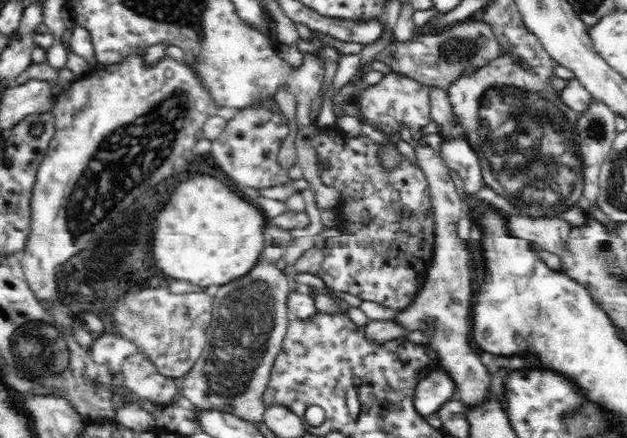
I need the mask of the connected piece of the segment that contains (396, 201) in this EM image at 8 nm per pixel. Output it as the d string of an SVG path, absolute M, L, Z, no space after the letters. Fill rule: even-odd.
M328 127L321 128L319 133L315 133L310 138L313 144L309 144L311 149L314 149L316 155L316 168L318 171L318 178L322 181L322 185L325 187L333 188L339 194L339 205L334 207L336 213L336 219L338 219L337 226L339 231L342 231L341 236L332 236L329 242L322 249L323 261L321 267L316 273L324 281L324 285L327 288L343 293L349 293L353 297L359 297L362 301L369 301L373 306L381 306L386 308L384 311L391 311L391 315L398 312L403 312L411 307L413 301L421 289L426 276L428 275L428 269L433 259L433 245L435 245L435 212L433 212L433 205L430 195L430 186L424 171L419 167L419 164L415 164L413 160L403 156L400 162L396 166L383 166L381 164L381 144L379 144L379 138L375 137L371 131L367 131L363 135L357 135L357 137L350 137L347 133L344 133L338 128Z

